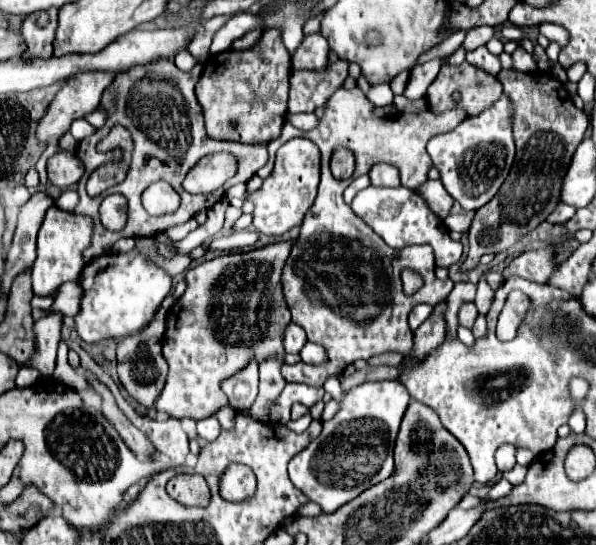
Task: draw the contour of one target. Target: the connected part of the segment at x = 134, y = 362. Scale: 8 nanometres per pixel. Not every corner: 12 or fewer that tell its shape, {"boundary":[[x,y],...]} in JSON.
{"boundary":[[168,295],[140,335],[118,341],[118,377],[152,407],[168,365],[162,357]]}

